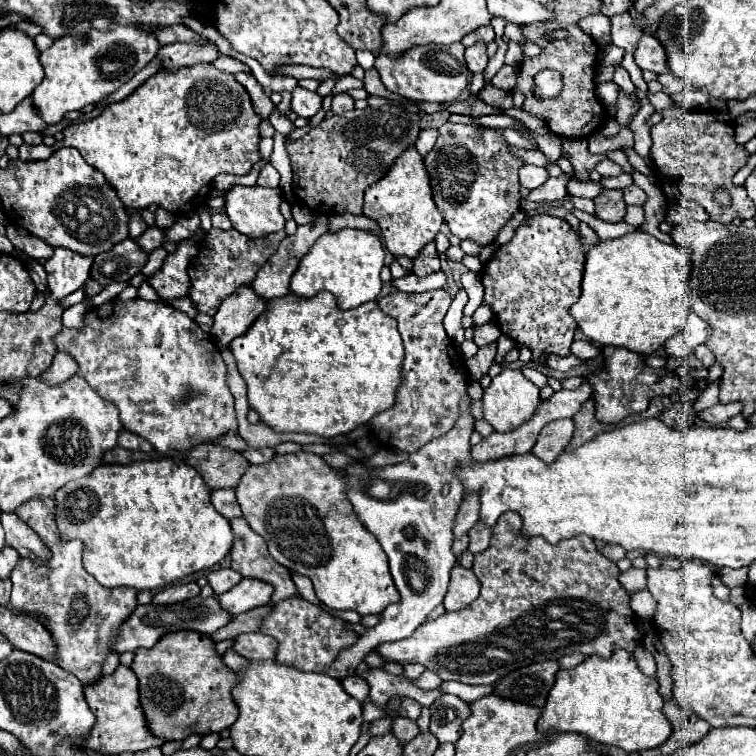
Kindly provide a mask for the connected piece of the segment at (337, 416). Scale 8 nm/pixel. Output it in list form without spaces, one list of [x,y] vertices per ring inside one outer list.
[[[327,292],[315,300],[295,300],[295,296],[271,300],[269,310],[243,336],[231,342],[231,352],[247,384],[251,410],[275,432],[305,432],[323,438],[349,434],[379,412],[393,408],[397,388],[403,382],[405,346],[395,320],[383,314],[377,302],[367,302],[355,310],[341,310],[335,296],[327,296]]]

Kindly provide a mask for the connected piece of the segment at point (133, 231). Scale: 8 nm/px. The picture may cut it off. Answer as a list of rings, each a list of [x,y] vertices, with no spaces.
[[[133,212],[131,220],[129,220],[129,236],[131,236],[131,238],[135,238],[135,236],[139,236],[143,230],[147,230],[147,224],[139,218],[139,214],[137,214],[137,212]]]

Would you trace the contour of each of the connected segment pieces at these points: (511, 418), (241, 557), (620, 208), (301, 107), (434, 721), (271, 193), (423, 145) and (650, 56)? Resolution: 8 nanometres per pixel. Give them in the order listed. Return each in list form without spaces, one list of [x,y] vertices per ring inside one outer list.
[[[503,368],[483,392],[483,418],[499,432],[509,432],[529,420],[539,404],[539,388],[519,370]]]
[[[233,518],[231,528],[235,534],[235,542],[231,548],[231,568],[245,578],[257,578],[263,582],[273,584],[275,592],[271,602],[279,602],[297,594],[297,588],[287,572],[267,550],[263,538],[251,530],[247,520]]]
[[[603,190],[595,202],[595,216],[605,222],[621,222],[625,216],[625,202],[621,190]]]
[[[297,86],[291,92],[291,110],[297,112],[303,118],[311,118],[317,114],[317,110],[321,108],[321,96],[317,92],[305,90],[301,86]]]
[[[443,694],[431,704],[431,734],[439,742],[455,742],[461,738],[461,724],[471,716],[465,700],[453,694]]]
[[[233,186],[225,196],[227,216],[235,230],[249,238],[261,238],[283,230],[285,218],[279,212],[283,194],[279,188]]]
[[[425,128],[425,130],[419,134],[419,140],[415,142],[417,152],[425,158],[425,156],[431,152],[435,140],[437,140],[437,130],[435,130],[435,128]]]
[[[643,34],[643,38],[637,44],[635,62],[641,70],[651,70],[655,74],[663,74],[669,70],[667,52],[665,52],[663,44],[657,38],[651,38],[647,34]]]

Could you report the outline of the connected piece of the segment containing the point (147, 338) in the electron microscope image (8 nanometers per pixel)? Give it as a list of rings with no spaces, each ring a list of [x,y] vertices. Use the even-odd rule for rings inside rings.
[[[115,296],[113,300],[91,308],[85,314],[85,326],[63,328],[55,336],[55,346],[57,352],[69,354],[79,364],[77,374],[85,378],[87,384],[103,400],[111,400],[117,406],[121,422],[127,430],[133,430],[135,434],[149,440],[161,454],[169,458],[181,458],[193,446],[237,430],[233,396],[225,384],[225,362],[213,340],[209,362],[209,352],[203,346],[205,340],[207,334],[199,328],[199,324],[181,310],[175,310],[165,300],[147,302],[141,298],[133,298],[123,302],[119,296]],[[89,314],[99,316],[99,326],[91,326]]]

